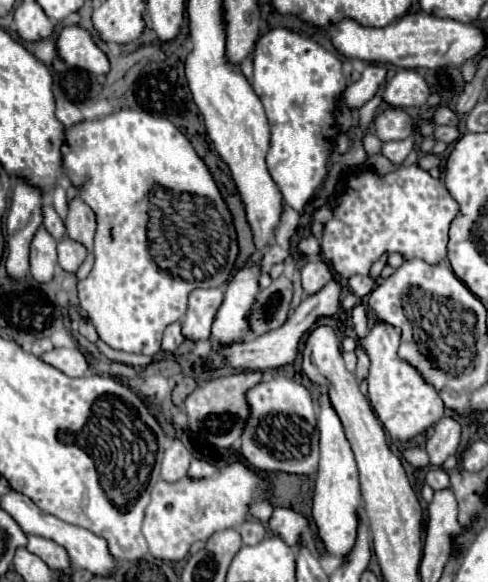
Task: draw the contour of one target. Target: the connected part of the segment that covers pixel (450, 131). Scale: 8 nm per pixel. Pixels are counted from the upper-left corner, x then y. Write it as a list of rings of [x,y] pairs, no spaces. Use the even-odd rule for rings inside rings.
[[[436,127],[434,139],[444,141],[444,143],[454,143],[458,139],[458,129],[456,127]]]

